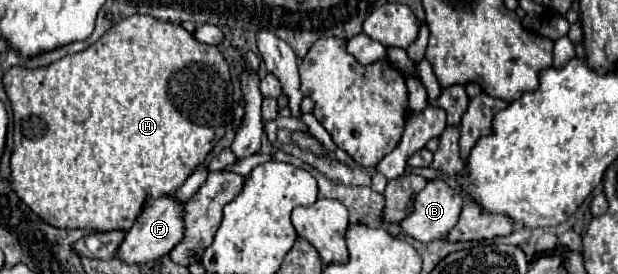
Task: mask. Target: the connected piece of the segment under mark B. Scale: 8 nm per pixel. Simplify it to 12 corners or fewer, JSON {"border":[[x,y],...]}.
{"border":[[445,181],[417,193],[401,231],[421,243],[455,227],[463,197]]}

